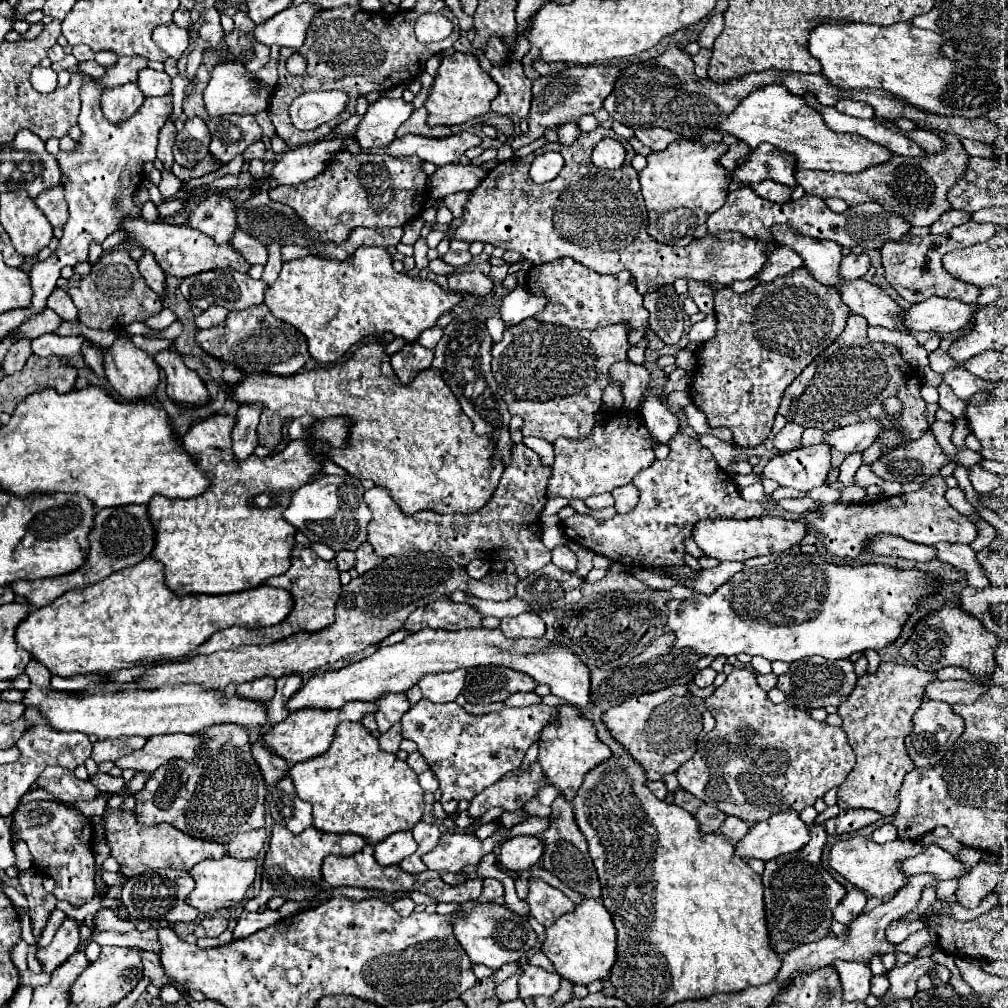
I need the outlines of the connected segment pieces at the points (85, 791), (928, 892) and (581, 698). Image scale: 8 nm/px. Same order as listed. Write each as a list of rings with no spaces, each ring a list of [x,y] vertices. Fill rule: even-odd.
[[[48,767],[40,777],[38,777],[38,787],[46,789],[54,797],[58,797],[64,803],[80,803],[80,801],[92,801],[100,795],[96,785],[92,785],[88,779],[80,781],[74,777],[72,771],[60,769],[60,767]]]
[[[932,886],[925,887],[918,907],[913,909],[912,913],[908,913],[908,915],[906,915],[904,919],[906,919],[906,921],[914,921],[914,919],[918,919],[918,917],[920,917],[920,915],[922,915],[935,900],[936,900],[935,887]]]
[[[422,629],[408,635],[404,641],[388,647],[380,647],[374,655],[352,663],[338,671],[324,671],[312,675],[302,689],[298,689],[286,709],[294,713],[296,709],[340,709],[348,701],[378,701],[386,693],[406,693],[412,689],[420,677],[428,673],[442,673],[454,669],[470,669],[478,665],[504,665],[522,671],[552,687],[552,693],[582,711],[592,709],[590,701],[590,669],[584,665],[570,649],[562,645],[552,645],[546,639],[508,639],[500,629],[460,629],[460,631],[440,631]]]

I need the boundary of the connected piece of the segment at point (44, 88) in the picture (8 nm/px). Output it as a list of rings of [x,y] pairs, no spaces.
[[[37,65],[31,71],[32,86],[40,93],[51,93],[58,86],[57,73],[51,67]]]

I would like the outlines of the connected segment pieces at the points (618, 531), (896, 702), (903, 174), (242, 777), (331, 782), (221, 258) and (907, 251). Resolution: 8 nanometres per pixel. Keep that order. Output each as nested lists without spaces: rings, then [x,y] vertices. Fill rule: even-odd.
[[[676,433],[668,443],[670,455],[664,461],[654,461],[648,469],[642,469],[634,479],[632,485],[640,491],[640,501],[636,509],[628,511],[626,515],[614,515],[608,521],[596,521],[590,515],[575,513],[562,525],[566,527],[564,533],[570,541],[584,545],[586,549],[604,555],[616,563],[632,565],[632,567],[670,567],[670,565],[682,565],[684,559],[684,539],[692,535],[692,527],[706,517],[760,517],[766,513],[766,507],[762,503],[746,501],[738,493],[738,485],[734,479],[724,473],[716,461],[712,459],[712,453],[698,443],[698,439],[692,439],[686,433]]]
[[[880,663],[874,675],[858,679],[856,689],[838,707],[842,729],[856,753],[856,765],[846,781],[838,787],[838,807],[842,809],[876,809],[882,815],[894,815],[898,809],[898,789],[904,775],[914,769],[912,759],[904,749],[904,739],[912,731],[912,715],[922,703],[924,687],[936,677],[916,667],[900,663]]]
[[[952,133],[938,135],[946,147],[940,153],[928,153],[928,157],[892,155],[884,165],[872,165],[852,175],[828,171],[796,171],[794,177],[798,185],[810,195],[818,195],[822,199],[838,197],[844,199],[850,207],[876,201],[878,205],[888,209],[888,213],[900,213],[900,217],[904,217],[904,221],[908,221],[910,225],[932,225],[942,213],[950,209],[946,193],[962,177],[968,165],[968,153],[964,151],[960,139],[952,137]]]
[[[212,725],[208,731],[204,731],[206,737],[210,737],[208,743],[202,745],[198,751],[198,757],[192,763],[186,761],[168,761],[152,777],[146,781],[144,789],[136,793],[136,815],[138,821],[144,825],[156,825],[156,823],[170,823],[176,829],[206,841],[216,843],[228,843],[232,837],[244,831],[252,831],[258,827],[264,827],[264,779],[258,769],[258,765],[252,761],[250,755],[250,741],[248,731],[240,725]]]
[[[340,723],[330,749],[316,759],[292,765],[288,775],[294,781],[298,797],[312,803],[314,827],[324,833],[356,833],[368,837],[370,843],[378,843],[396,831],[412,829],[424,811],[424,789],[418,783],[418,775],[408,767],[406,761],[400,761],[394,753],[382,751],[378,741],[362,723]]]
[[[140,215],[140,217],[124,217],[120,223],[120,231],[124,231],[128,235],[128,243],[134,243],[138,247],[152,251],[152,255],[156,257],[156,261],[164,269],[164,273],[174,275],[178,279],[190,277],[200,271],[210,271],[210,269],[232,267],[242,273],[246,273],[250,269],[250,263],[244,261],[244,257],[238,251],[234,251],[232,245],[228,245],[228,243],[216,245],[210,237],[206,237],[204,233],[200,233],[188,225],[168,225],[168,223],[160,223],[160,221],[148,223]]]
[[[968,221],[966,225],[960,225],[944,235],[924,235],[924,237],[908,235],[908,237],[902,237],[900,241],[890,241],[880,251],[884,277],[898,291],[898,295],[904,297],[908,303],[920,303],[920,301],[924,301],[924,295],[940,295],[940,297],[958,299],[958,301],[964,301],[968,305],[974,305],[978,295],[980,295],[980,289],[974,285],[962,283],[958,279],[954,279],[952,275],[948,275],[944,271],[940,259],[942,259],[942,255],[946,255],[952,249],[970,247],[974,243],[990,239],[994,233],[1000,233],[1000,231],[1006,231],[1006,227]]]

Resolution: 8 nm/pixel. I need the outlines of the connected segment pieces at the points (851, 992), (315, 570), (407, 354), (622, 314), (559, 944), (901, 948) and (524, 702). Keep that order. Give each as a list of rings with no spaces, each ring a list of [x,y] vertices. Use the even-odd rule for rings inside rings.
[[[834,961],[834,969],[840,977],[842,999],[844,1001],[864,1001],[870,993],[872,971],[864,963],[856,961]]]
[[[294,545],[292,557],[290,557],[290,569],[284,575],[272,577],[266,581],[266,585],[272,587],[282,587],[294,597],[294,607],[290,615],[280,621],[274,627],[262,627],[262,629],[244,629],[244,627],[228,627],[224,631],[216,631],[204,645],[200,645],[198,653],[214,653],[220,649],[236,649],[240,645],[268,645],[274,641],[280,641],[288,635],[294,635],[298,631],[318,631],[334,623],[334,605],[340,595],[340,579],[338,579],[338,569],[334,561],[324,561],[320,559],[314,551],[308,547],[298,547]]]
[[[408,343],[402,351],[392,355],[392,369],[398,375],[400,383],[410,383],[410,377],[414,377],[418,371],[430,367],[434,361],[434,351],[422,347],[420,343]]]
[[[554,259],[552,263],[534,265],[528,271],[526,289],[536,293],[538,297],[548,297],[548,305],[544,311],[536,313],[536,321],[540,323],[554,323],[566,325],[574,329],[598,329],[606,325],[628,325],[630,331],[644,331],[644,339],[648,341],[650,349],[662,349],[664,343],[648,325],[648,309],[642,305],[642,295],[636,291],[634,279],[628,271],[620,271],[614,275],[596,273],[574,259]]]
[[[596,899],[582,901],[572,913],[562,915],[546,929],[542,951],[554,963],[556,973],[574,985],[590,985],[592,981],[608,977],[616,963],[616,927],[612,925],[610,913]]]
[[[922,929],[922,931],[914,933],[912,937],[908,937],[906,941],[894,945],[894,953],[906,953],[906,955],[910,955],[910,957],[916,957],[918,951],[920,951],[924,945],[928,945],[928,943],[932,943],[930,933],[928,933],[928,929]]]
[[[532,691],[532,693],[512,693],[512,697],[508,697],[504,703],[510,707],[528,707],[528,705],[534,705],[540,701],[542,701],[542,697]]]

